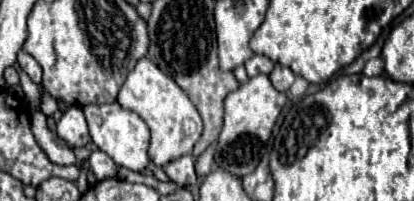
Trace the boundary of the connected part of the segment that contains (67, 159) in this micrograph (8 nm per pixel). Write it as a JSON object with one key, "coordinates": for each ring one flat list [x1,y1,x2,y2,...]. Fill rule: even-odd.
{"coordinates":[[37,110,31,114,31,128,33,128,33,134,35,134,39,146,45,150,45,154,49,156,51,162,61,164,61,166,75,164,73,150,53,130,49,130,47,116,43,112]]}

